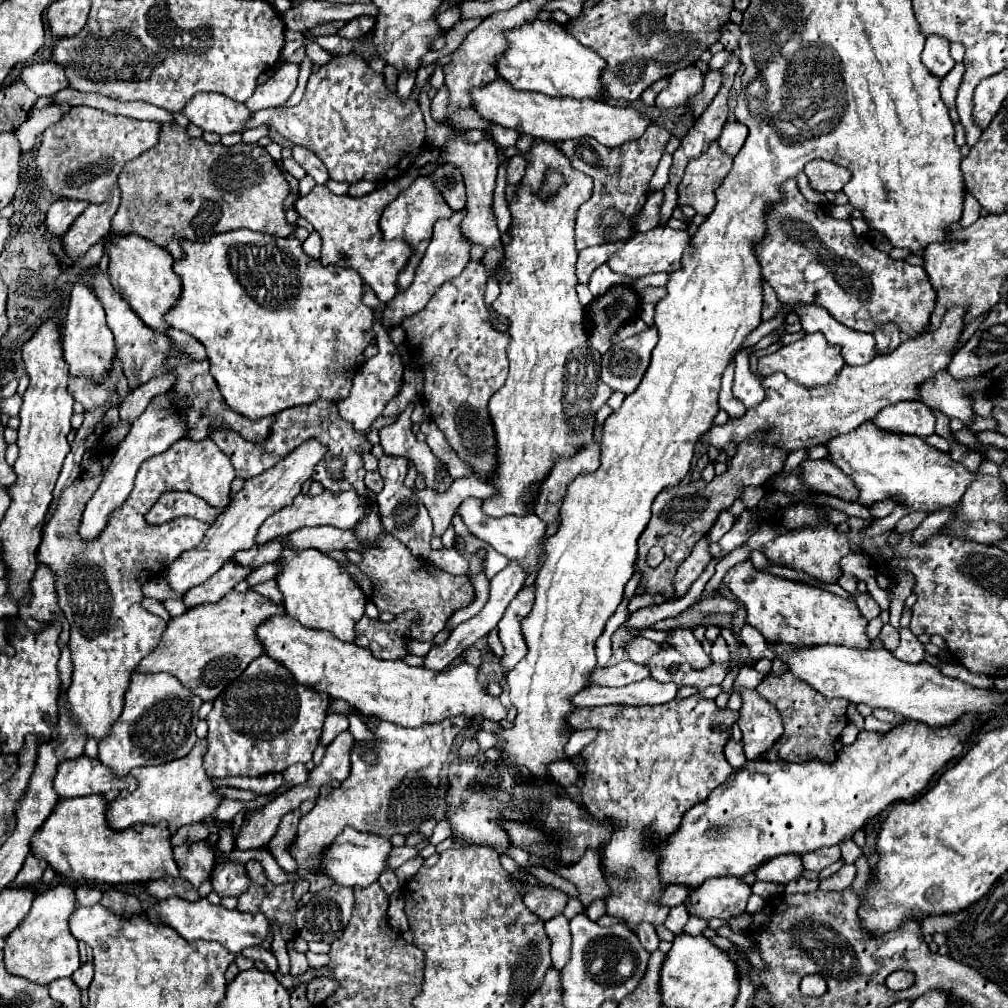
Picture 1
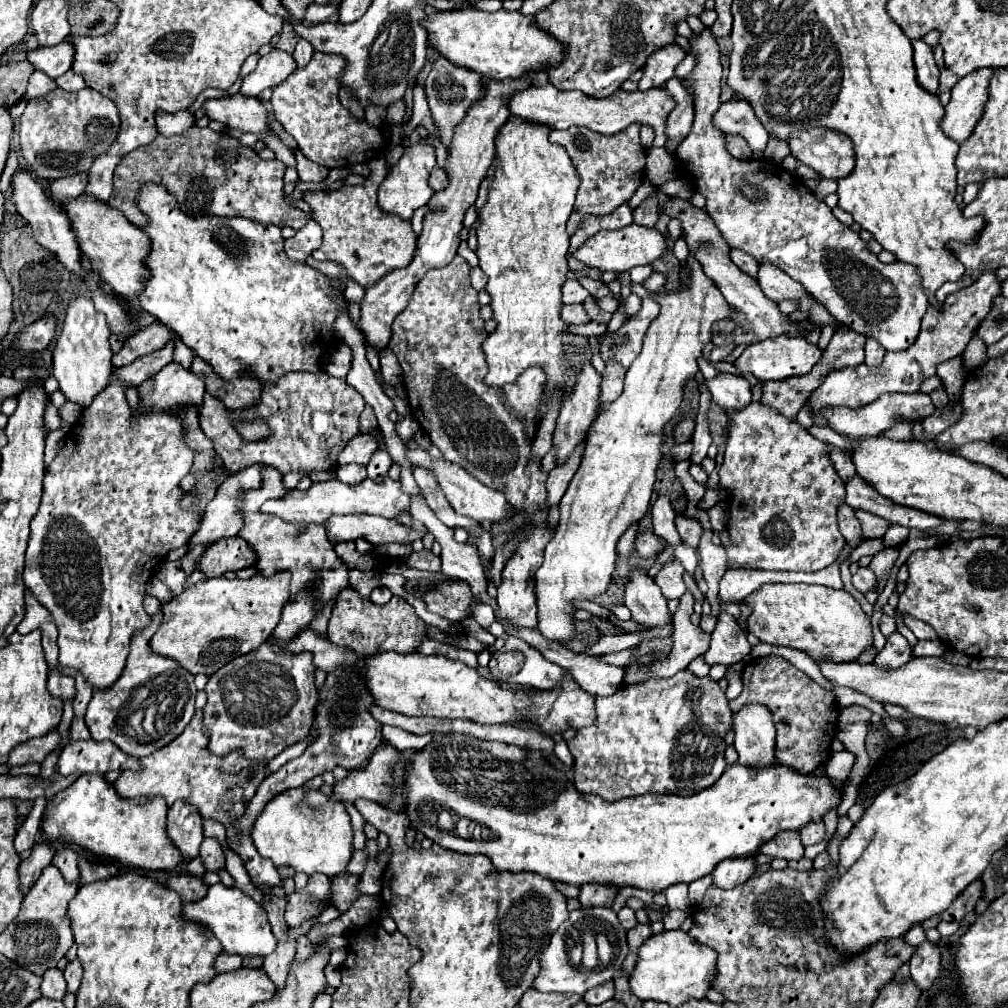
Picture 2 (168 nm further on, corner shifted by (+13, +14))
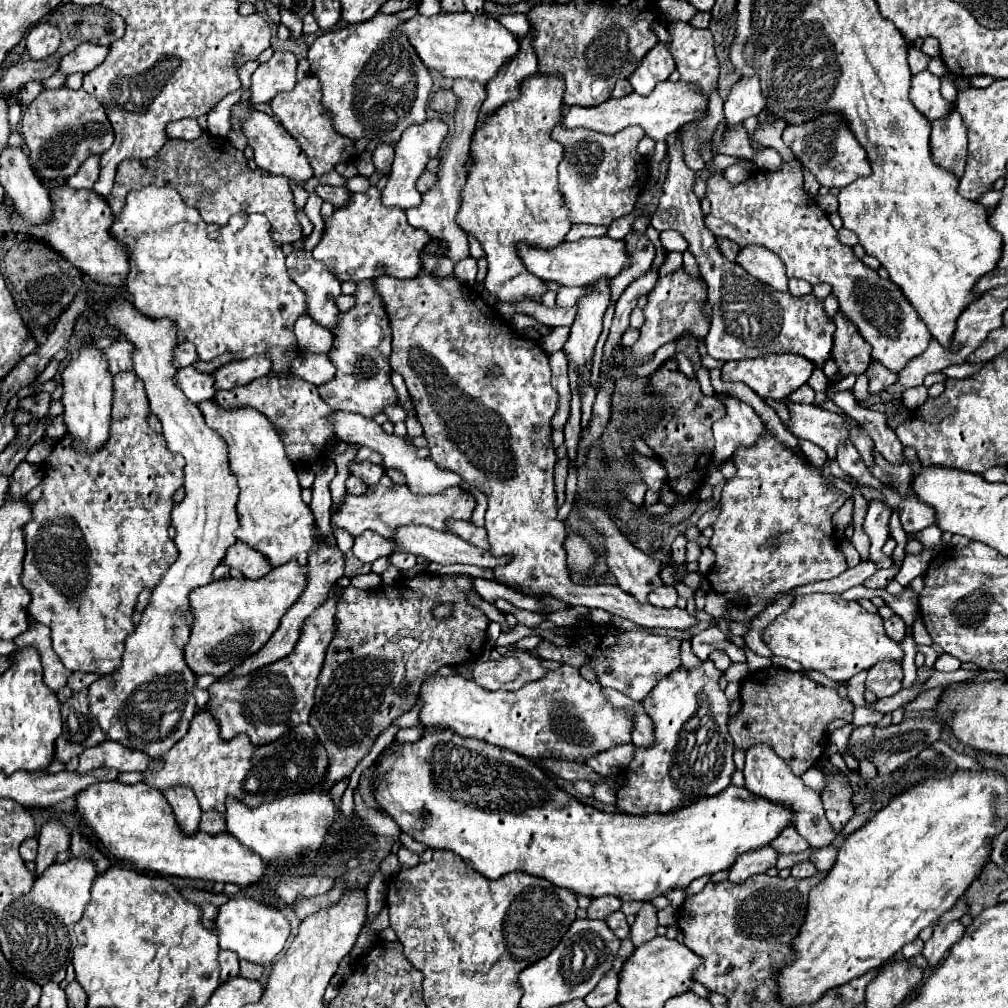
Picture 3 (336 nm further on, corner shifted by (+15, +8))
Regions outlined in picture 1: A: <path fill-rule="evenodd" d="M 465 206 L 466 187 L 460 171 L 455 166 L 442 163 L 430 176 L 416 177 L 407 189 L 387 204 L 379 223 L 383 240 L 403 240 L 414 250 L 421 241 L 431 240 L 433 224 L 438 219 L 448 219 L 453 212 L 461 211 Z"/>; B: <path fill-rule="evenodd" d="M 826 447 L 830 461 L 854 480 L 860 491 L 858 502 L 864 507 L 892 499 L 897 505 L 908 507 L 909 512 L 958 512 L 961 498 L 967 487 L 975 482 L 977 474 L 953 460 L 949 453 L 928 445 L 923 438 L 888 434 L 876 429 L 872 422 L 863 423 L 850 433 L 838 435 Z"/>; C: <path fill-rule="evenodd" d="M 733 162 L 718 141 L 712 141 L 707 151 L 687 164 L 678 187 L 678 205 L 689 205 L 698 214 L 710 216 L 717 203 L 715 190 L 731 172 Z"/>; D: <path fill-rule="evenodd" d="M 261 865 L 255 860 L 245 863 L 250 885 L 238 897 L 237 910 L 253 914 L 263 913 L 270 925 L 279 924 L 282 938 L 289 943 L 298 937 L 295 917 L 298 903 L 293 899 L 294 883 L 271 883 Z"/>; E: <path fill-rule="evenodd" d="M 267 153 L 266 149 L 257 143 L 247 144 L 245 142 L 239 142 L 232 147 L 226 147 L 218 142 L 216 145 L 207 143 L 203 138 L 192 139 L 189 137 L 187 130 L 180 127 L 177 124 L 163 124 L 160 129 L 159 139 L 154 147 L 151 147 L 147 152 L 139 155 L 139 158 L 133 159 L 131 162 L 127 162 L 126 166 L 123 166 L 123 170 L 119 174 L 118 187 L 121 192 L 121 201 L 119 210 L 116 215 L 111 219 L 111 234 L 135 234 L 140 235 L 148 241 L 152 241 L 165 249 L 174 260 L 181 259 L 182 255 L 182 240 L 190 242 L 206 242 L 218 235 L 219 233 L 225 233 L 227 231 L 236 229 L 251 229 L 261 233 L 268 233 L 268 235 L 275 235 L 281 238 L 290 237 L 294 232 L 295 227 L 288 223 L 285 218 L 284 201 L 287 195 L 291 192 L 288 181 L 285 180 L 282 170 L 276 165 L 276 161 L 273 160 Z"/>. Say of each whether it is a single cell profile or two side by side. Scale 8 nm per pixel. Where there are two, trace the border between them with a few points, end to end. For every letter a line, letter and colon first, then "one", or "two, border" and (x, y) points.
A: two, border (431, 175), (442, 198), (453, 211)
B: one
C: one
D: one
E: one

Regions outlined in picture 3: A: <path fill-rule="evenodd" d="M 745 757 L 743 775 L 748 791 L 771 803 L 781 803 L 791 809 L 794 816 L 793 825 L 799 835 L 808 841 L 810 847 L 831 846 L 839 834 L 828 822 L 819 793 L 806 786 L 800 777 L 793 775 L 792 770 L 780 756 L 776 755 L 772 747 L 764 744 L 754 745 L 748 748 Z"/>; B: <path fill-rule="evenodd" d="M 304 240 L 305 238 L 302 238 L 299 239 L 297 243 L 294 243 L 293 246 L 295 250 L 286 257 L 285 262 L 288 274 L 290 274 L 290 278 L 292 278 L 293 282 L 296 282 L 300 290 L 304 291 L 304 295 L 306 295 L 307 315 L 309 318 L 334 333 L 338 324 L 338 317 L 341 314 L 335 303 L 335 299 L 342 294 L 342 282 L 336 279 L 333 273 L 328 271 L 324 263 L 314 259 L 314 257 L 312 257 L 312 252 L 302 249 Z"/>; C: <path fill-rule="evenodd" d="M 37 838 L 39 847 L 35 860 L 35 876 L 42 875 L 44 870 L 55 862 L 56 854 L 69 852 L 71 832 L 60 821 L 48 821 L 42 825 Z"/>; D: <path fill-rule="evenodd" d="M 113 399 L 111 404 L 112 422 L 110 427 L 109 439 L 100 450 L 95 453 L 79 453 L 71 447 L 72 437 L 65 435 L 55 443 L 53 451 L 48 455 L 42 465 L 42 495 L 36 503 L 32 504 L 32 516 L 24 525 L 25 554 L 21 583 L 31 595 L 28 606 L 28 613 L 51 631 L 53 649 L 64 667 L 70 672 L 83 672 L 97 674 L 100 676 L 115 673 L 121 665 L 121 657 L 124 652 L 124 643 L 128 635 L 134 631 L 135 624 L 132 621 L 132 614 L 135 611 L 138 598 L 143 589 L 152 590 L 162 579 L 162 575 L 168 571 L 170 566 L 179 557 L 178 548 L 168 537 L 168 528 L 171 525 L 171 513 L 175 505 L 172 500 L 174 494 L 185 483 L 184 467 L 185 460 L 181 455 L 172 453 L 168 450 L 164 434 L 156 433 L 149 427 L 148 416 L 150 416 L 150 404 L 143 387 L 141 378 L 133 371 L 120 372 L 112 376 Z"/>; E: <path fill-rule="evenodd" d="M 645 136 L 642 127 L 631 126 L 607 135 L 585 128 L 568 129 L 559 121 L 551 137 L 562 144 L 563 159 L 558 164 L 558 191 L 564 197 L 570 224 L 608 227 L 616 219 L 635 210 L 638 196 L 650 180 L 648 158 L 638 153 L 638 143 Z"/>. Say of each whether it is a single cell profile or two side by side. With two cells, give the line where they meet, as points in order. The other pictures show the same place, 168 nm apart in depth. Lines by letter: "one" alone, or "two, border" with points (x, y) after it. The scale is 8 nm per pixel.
A: one
B: one
C: one
D: one
E: one

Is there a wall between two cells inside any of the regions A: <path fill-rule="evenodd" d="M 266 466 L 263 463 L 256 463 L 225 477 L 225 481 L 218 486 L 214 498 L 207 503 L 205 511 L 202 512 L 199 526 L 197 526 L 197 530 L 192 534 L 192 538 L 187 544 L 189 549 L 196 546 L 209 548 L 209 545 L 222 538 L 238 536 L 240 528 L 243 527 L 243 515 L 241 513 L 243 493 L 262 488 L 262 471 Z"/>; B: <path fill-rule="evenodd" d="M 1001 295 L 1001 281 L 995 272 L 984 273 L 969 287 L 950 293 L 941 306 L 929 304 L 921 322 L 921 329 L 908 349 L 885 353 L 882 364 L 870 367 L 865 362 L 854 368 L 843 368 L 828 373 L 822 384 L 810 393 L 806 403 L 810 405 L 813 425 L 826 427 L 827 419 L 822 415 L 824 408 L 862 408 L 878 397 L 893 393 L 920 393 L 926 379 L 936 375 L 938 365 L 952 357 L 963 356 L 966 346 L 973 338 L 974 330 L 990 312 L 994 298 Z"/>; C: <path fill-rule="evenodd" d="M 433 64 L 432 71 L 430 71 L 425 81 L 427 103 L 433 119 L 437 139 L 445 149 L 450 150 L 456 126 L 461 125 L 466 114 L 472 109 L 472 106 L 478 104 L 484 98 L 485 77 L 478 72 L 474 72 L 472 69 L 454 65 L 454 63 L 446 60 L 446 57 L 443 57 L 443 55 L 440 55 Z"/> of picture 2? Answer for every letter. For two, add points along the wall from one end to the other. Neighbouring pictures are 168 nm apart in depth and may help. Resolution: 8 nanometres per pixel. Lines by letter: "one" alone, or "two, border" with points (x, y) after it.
A: one
B: one
C: one

